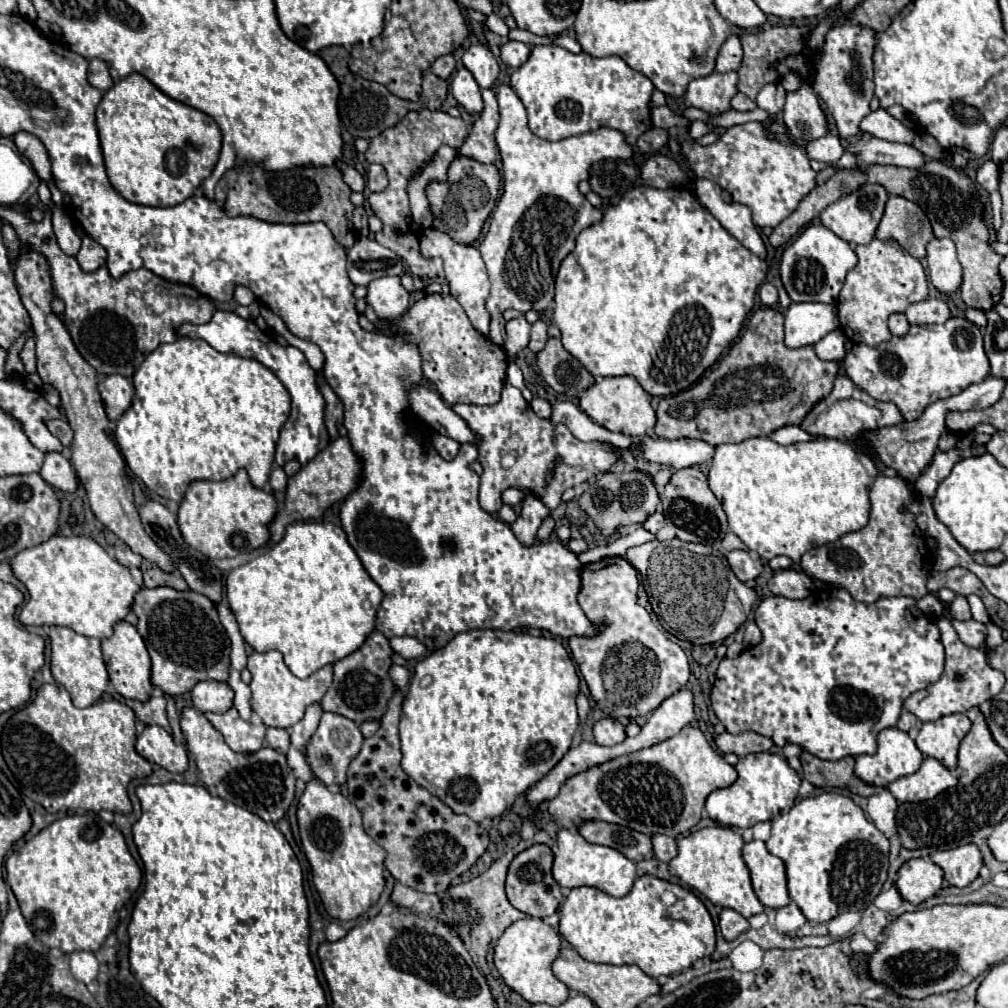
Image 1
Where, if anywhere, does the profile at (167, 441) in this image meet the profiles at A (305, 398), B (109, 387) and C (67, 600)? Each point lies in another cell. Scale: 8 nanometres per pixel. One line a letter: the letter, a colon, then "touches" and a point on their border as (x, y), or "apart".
A: touches (260, 363)
B: touches (131, 401)
C: apart

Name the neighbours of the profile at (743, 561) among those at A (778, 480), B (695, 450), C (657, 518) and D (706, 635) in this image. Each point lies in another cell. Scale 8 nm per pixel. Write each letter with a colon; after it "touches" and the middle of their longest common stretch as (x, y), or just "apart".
A: touches (755, 554)
B: apart
C: apart
D: touches (733, 571)

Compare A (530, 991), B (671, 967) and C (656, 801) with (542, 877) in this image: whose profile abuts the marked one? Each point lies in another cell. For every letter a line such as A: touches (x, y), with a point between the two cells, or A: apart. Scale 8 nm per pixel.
A: touches (534, 917)
B: touches (561, 902)
C: apart

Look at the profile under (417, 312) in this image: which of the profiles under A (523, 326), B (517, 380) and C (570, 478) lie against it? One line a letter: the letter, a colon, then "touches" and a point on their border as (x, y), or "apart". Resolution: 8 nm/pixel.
A: touches (506, 352)
B: touches (506, 370)
C: touches (482, 404)

